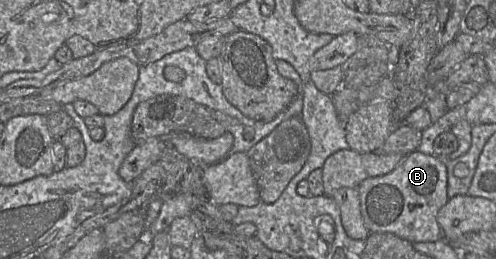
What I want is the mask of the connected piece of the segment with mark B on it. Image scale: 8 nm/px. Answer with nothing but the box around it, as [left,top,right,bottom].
[358,150,448,243]

